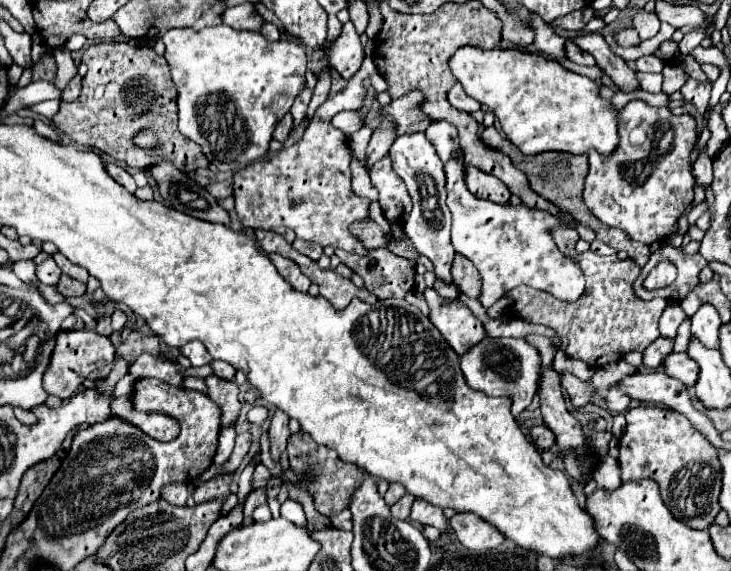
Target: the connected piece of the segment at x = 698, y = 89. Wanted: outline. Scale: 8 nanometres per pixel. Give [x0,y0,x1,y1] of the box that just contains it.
[680,77,712,114]

